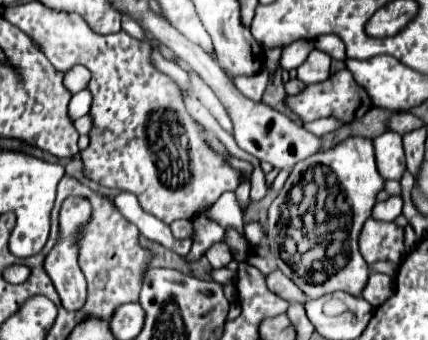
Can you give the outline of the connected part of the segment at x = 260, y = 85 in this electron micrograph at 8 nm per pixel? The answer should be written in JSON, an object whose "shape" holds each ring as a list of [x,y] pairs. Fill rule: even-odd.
{"shape":[[[264,68],[262,71],[253,76],[238,76],[234,80],[234,84],[246,97],[261,101],[263,93],[267,87],[269,73]]]}

